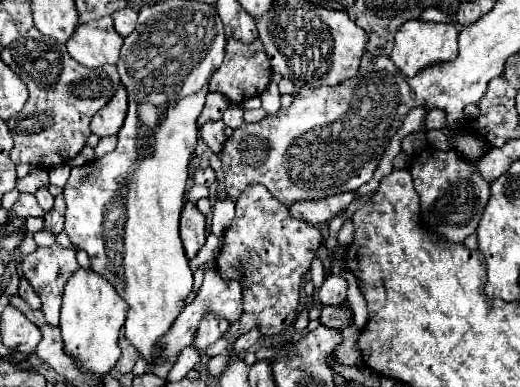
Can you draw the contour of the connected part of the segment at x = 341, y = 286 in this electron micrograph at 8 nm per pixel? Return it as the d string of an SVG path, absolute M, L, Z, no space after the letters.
M327 275L319 293L317 303L319 305L339 305L347 295L347 281L339 275Z

